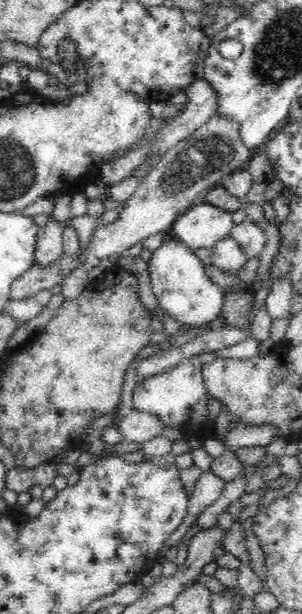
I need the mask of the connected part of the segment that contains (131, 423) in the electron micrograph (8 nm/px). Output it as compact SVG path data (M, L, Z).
M136 410L129 413L117 425L122 435L122 441L141 444L161 435L160 431L163 427L165 425L155 415Z

